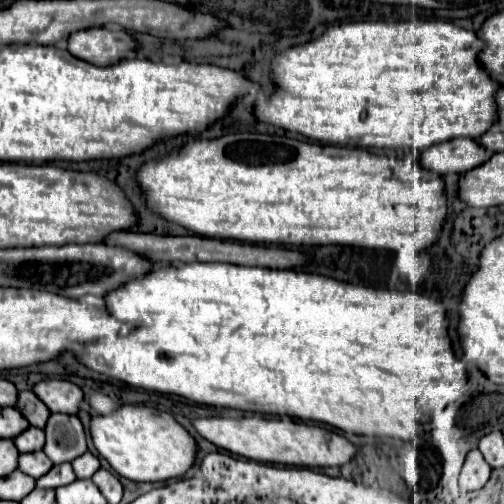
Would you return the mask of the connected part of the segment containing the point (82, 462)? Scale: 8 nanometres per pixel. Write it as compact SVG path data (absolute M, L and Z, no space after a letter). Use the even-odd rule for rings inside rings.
M86 452L84 456L78 456L74 462L72 462L72 468L74 468L74 474L78 480L84 480L84 478L92 478L92 474L100 468L100 462L96 456L92 456L90 452Z

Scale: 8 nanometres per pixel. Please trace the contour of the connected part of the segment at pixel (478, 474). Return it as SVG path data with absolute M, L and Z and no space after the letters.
M470 450L466 456L466 462L460 472L460 488L462 490L478 490L486 484L490 478L490 466L484 462L478 450Z

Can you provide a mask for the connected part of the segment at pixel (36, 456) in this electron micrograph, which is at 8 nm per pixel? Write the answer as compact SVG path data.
M42 450L30 452L30 454L20 454L20 458L18 458L18 470L32 478L44 476L50 468L52 468L52 462L48 460L48 456L44 456Z

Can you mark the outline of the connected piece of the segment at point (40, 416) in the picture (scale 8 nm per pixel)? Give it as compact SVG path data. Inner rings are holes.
M26 390L26 392L20 392L18 394L18 404L16 408L20 410L20 414L30 422L30 426L36 426L36 428L44 428L46 426L46 420L50 416L48 408L36 398L34 392Z

